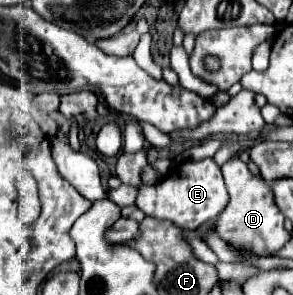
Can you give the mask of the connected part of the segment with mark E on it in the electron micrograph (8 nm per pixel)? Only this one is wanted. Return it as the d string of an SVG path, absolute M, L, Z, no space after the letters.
M207 157L201 161L185 161L177 165L177 169L171 175L163 177L157 185L141 187L135 205L145 215L167 219L179 227L195 231L199 225L213 221L215 215L219 215L221 209L227 205L227 201L229 201L229 195L223 183L221 169L211 157Z

